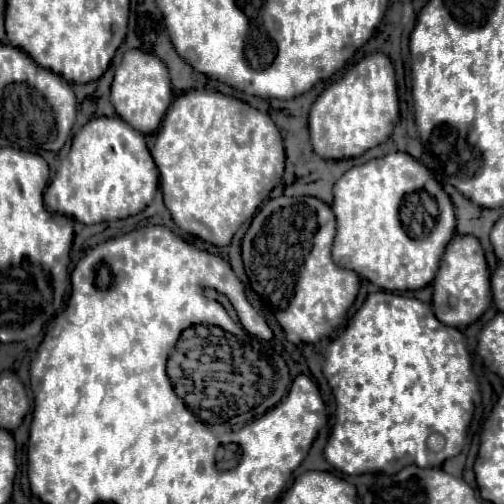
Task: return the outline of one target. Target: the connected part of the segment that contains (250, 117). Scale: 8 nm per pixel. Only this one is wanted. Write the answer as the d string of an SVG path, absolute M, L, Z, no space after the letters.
M190 90L172 102L156 132L152 158L160 170L164 204L170 210L174 224L214 246L230 244L232 232L254 216L262 200L268 198L284 174L284 144L272 118L242 100L208 90Z

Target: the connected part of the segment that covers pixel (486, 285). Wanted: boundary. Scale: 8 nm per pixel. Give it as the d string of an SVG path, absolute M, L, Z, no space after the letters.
M456 234L446 246L440 270L432 282L432 306L436 318L452 328L466 328L474 324L490 304L490 272L484 258L484 250L474 236Z

